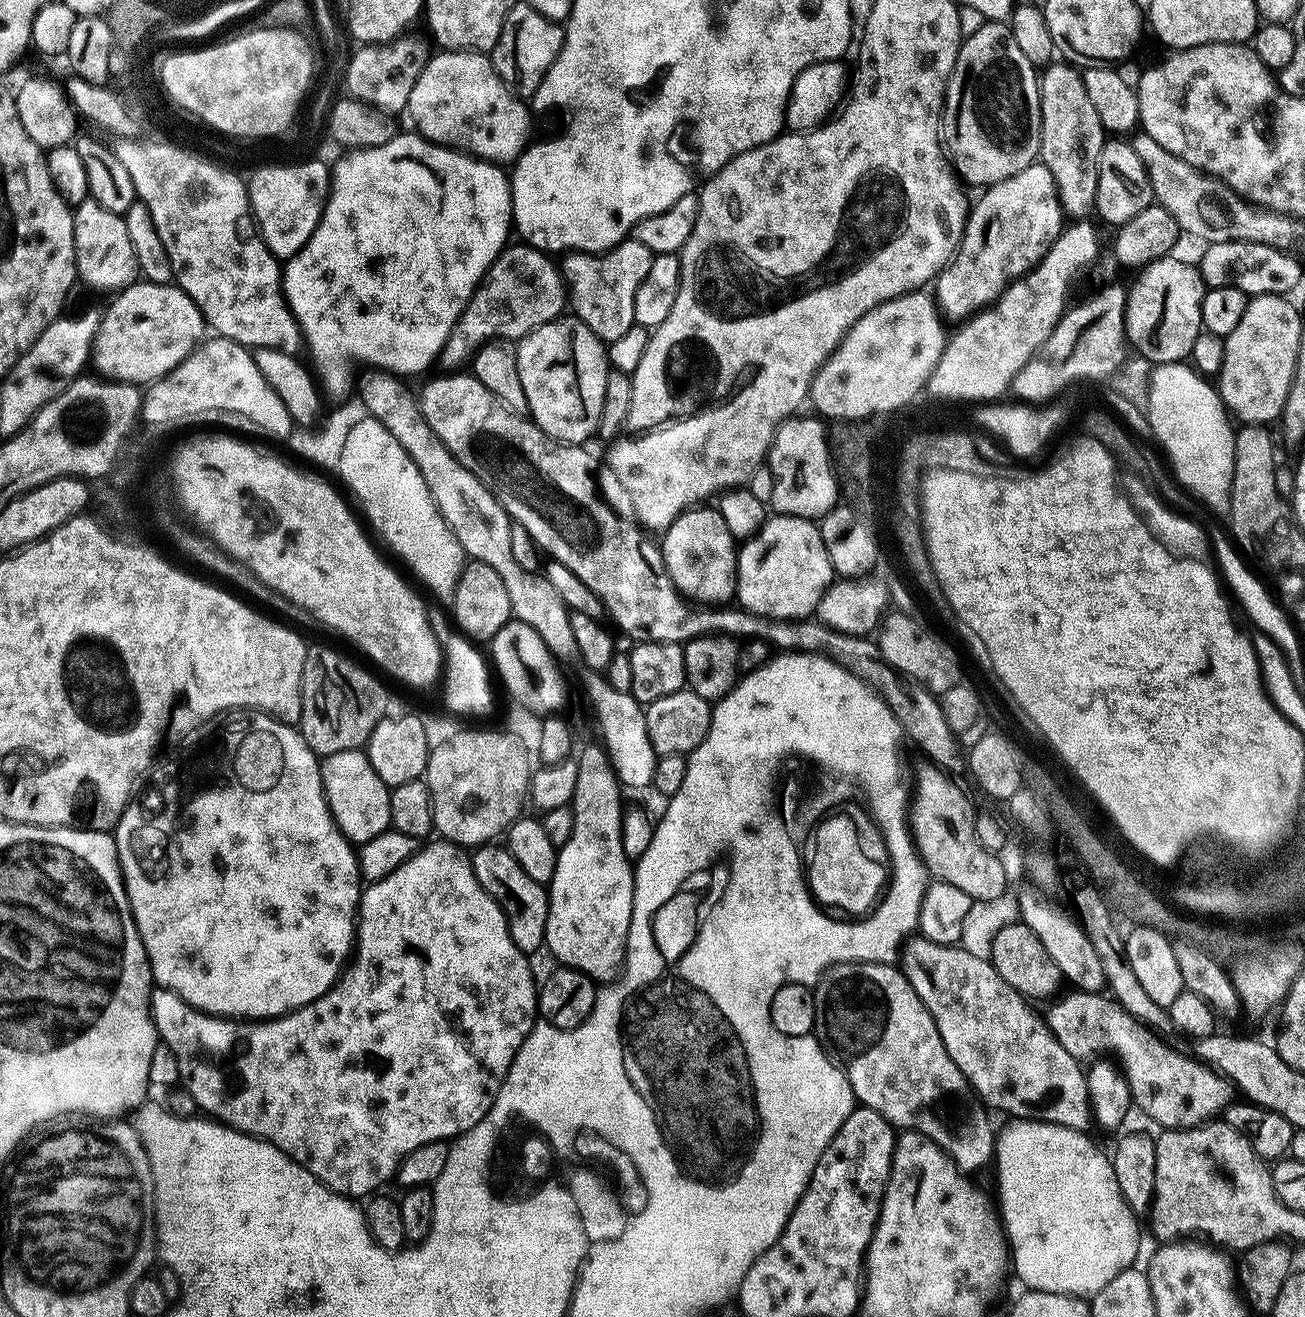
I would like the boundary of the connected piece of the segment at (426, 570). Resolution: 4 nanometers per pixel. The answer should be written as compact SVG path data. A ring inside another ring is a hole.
M363 419L343 433L338 472L360 499L369 522L380 531L381 538L412 567L413 574L437 596L437 601L447 601L456 595L466 563L462 546L448 529L430 490L426 490L426 482L422 482L422 474L418 474L418 466L402 450L398 438L382 422Z

